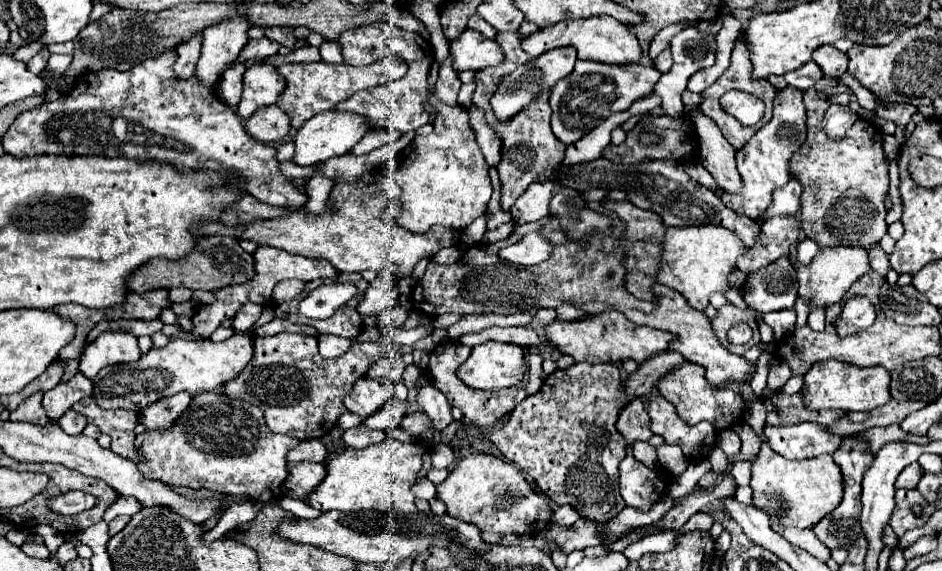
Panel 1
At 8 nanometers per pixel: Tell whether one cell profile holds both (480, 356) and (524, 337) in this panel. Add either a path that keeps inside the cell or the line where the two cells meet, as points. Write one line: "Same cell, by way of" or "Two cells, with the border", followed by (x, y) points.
Two cells, with the border (472, 347), (484, 344), (485, 342), (495, 341), (502, 342), (508, 345), (517, 345), (520, 346), (522, 349), (527, 350)

